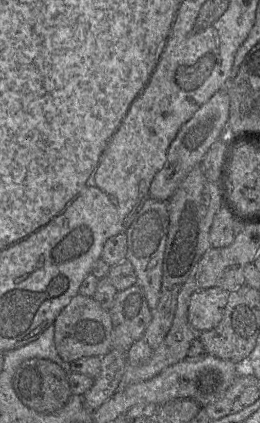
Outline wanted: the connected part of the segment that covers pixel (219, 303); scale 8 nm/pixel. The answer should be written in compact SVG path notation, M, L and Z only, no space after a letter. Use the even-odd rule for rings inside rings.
M219 287L195 291L189 299L188 322L196 333L211 330L222 318L229 292Z

